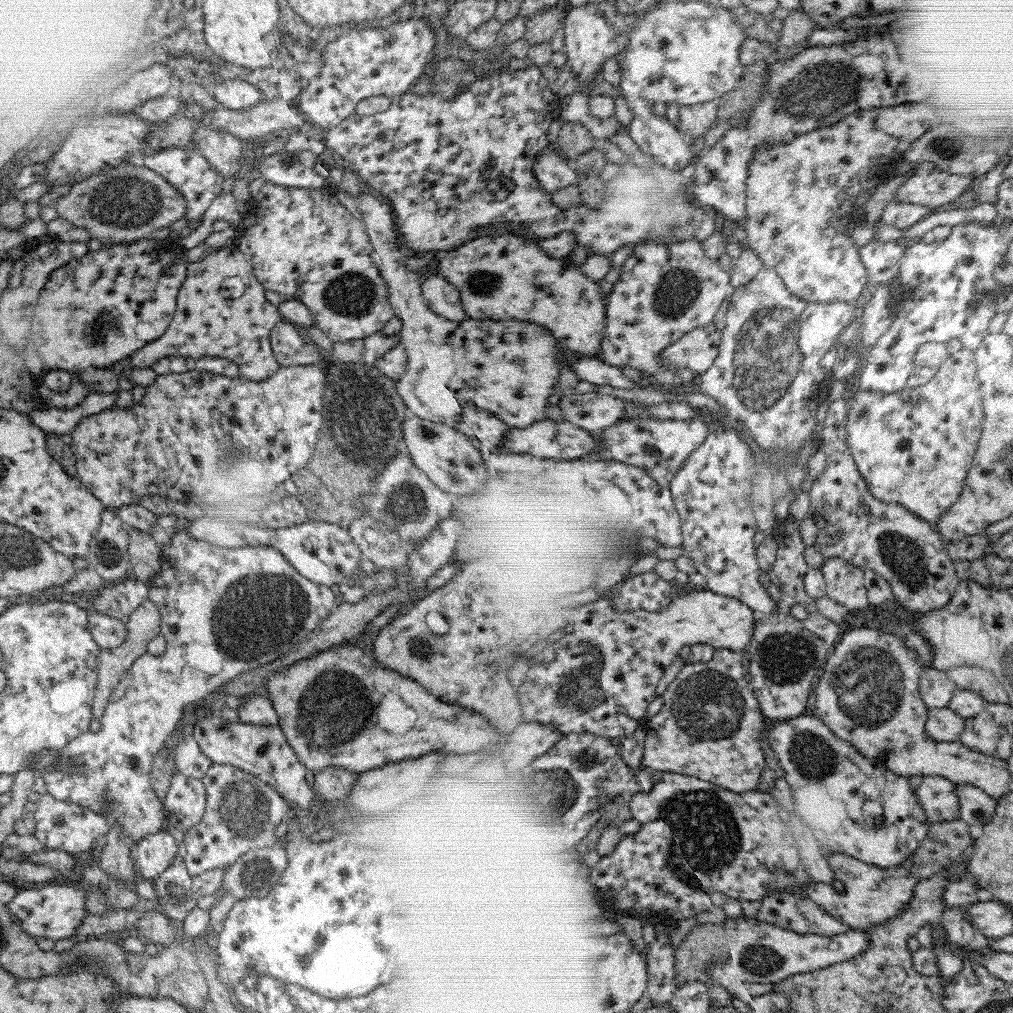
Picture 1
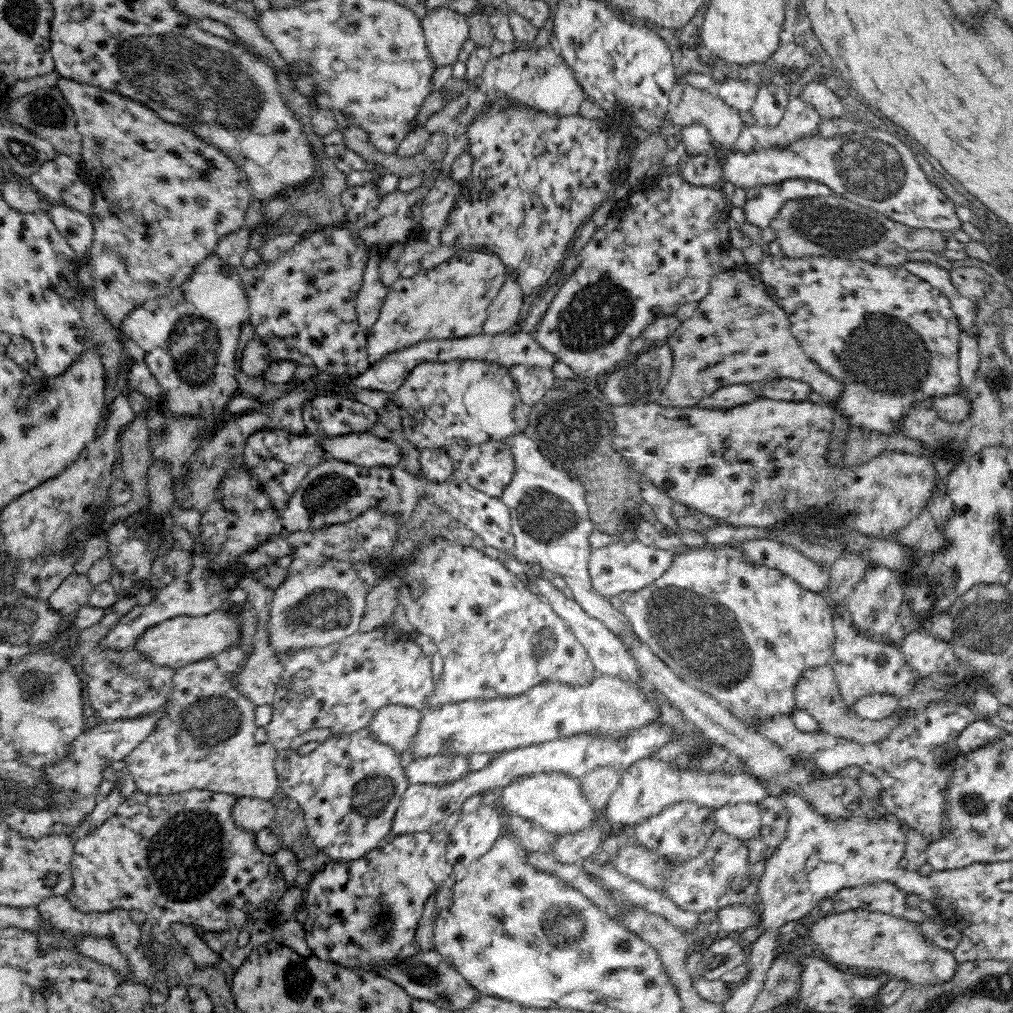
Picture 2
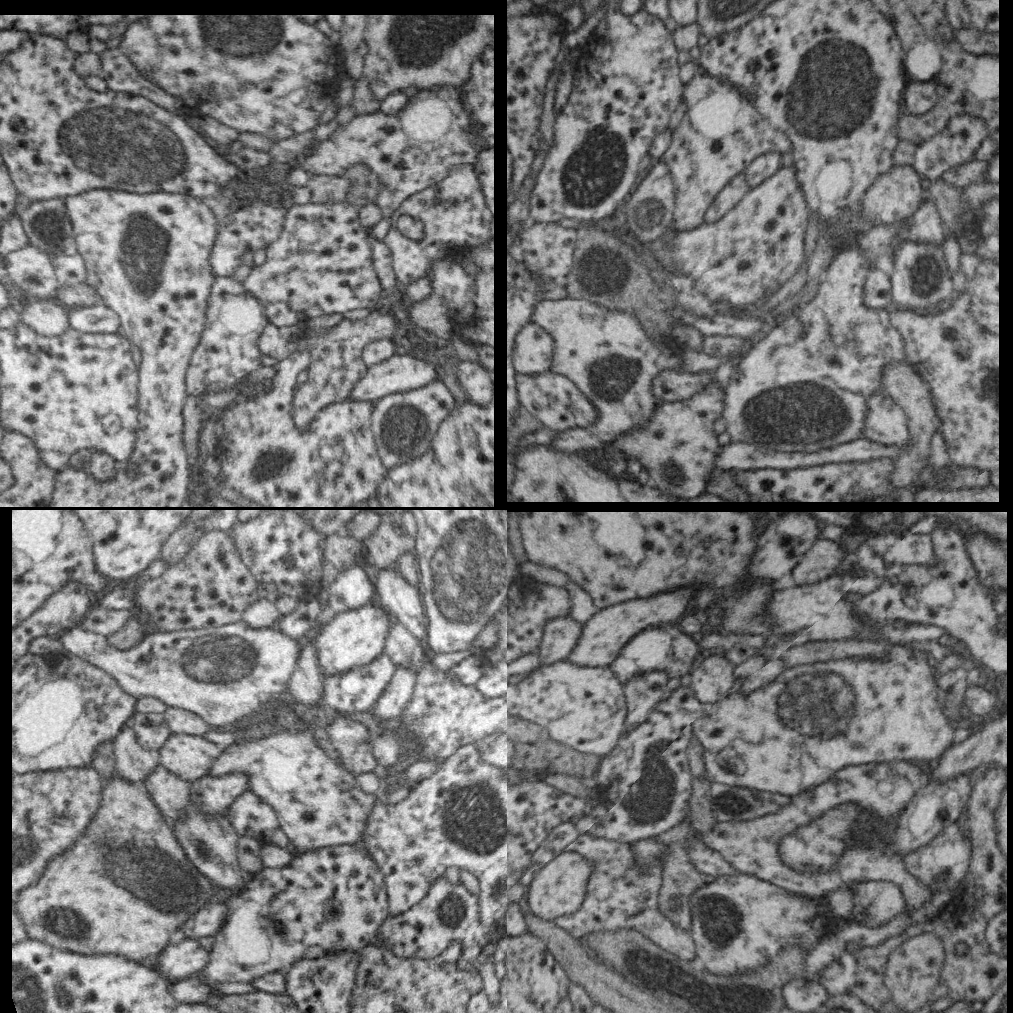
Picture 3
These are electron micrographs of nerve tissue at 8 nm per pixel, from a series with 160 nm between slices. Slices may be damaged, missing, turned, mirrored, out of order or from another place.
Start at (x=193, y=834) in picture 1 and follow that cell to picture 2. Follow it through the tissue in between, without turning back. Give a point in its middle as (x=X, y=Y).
(x=683, y=830)

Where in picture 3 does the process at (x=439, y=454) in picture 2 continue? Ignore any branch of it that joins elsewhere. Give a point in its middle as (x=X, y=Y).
(x=475, y=383)

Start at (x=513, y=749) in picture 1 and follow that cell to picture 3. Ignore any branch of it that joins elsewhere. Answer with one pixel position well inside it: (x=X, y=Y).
(x=560, y=633)

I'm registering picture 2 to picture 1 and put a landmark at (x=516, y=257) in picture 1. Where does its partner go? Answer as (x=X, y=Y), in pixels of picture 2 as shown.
(x=448, y=274)

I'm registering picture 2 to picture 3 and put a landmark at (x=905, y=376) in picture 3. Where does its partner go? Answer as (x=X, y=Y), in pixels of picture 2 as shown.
(x=814, y=668)

